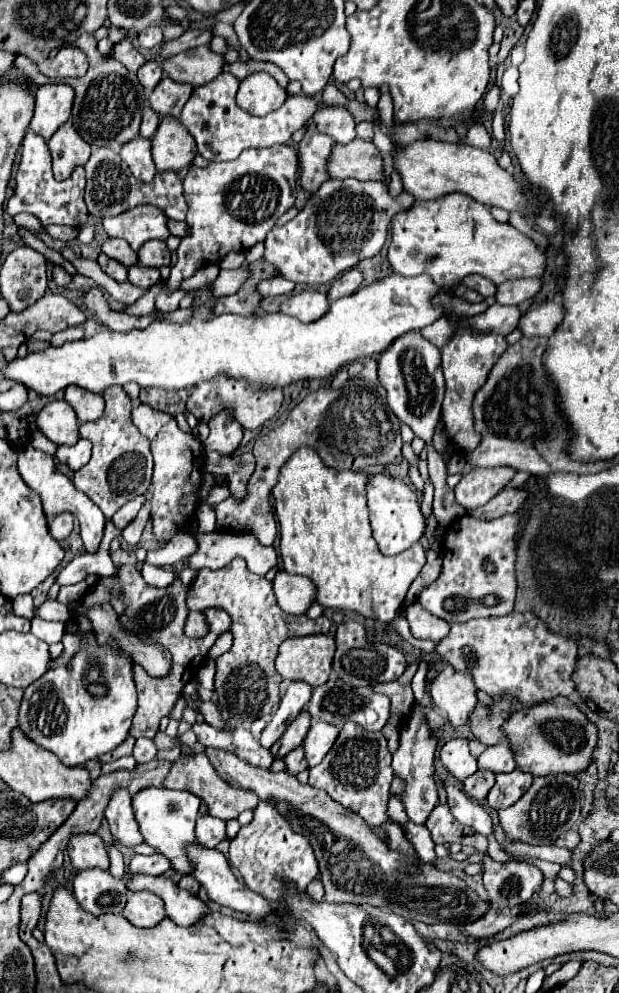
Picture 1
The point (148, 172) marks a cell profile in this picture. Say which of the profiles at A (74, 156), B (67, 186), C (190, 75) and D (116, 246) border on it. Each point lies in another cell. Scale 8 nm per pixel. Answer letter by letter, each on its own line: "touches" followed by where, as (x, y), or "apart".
A: apart
B: apart
C: apart
D: apart

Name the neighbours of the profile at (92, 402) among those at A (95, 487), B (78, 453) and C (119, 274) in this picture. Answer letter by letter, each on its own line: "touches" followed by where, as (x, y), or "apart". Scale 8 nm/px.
A: touches (100, 416)
B: apart
C: apart

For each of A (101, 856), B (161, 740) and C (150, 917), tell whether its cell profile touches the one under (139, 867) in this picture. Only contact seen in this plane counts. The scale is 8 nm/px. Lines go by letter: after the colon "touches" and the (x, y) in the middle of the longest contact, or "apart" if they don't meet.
A: apart
B: apart
C: apart

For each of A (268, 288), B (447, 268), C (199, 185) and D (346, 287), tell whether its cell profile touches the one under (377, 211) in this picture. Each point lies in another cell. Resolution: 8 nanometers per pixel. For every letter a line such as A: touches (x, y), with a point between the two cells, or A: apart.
A: touches (286, 279)
B: touches (397, 213)
C: touches (268, 232)
D: touches (342, 272)

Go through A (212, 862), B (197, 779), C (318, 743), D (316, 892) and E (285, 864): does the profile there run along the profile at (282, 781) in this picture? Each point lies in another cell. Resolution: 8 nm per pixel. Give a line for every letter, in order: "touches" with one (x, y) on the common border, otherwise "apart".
A: apart
B: touches (227, 781)
C: apart
D: touches (323, 887)
E: touches (295, 832)

